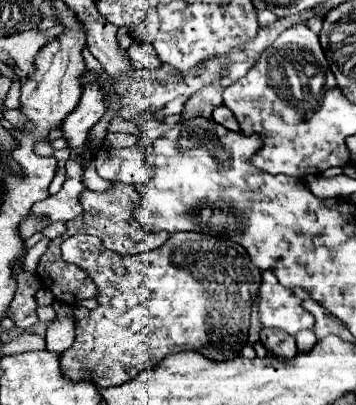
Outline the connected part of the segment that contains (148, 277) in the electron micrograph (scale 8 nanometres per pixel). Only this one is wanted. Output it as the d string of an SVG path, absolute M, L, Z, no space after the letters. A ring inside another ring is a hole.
M80 233L62 243L62 257L82 267L98 289L98 307L90 311L88 319L76 321L74 345L60 355L62 375L70 381L90 379L96 387L114 387L176 351L198 351L208 345L210 359L226 361L248 343L250 307L258 295L262 273L250 263L244 247L230 239L174 233L154 251L122 257L108 251L98 237ZM186 271L192 271L200 281ZM208 295L216 299L216 307L212 307L212 345L204 327L210 309Z

